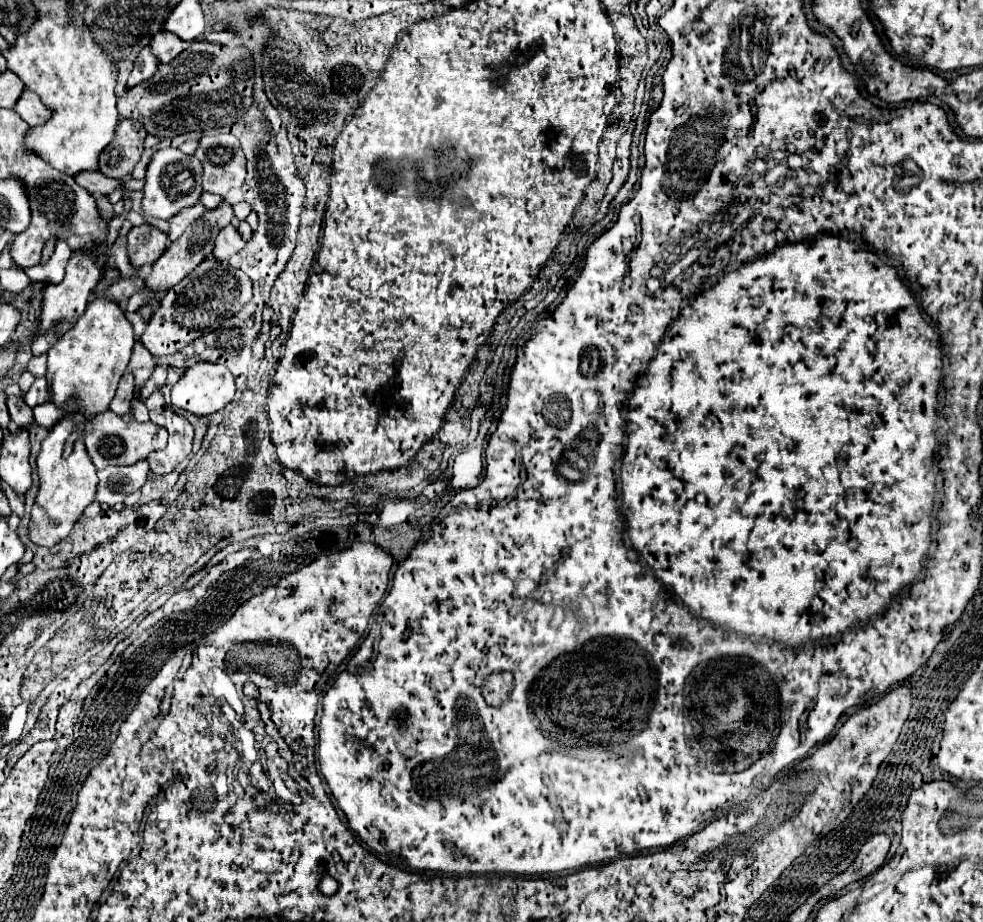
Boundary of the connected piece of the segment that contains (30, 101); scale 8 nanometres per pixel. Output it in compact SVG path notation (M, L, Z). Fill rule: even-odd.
M24 88L24 92L20 94L18 102L14 104L14 110L28 126L40 126L48 120L48 108L42 106L40 96L28 88Z

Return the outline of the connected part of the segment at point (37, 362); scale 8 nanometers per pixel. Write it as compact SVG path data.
M46 354L34 356L34 358L28 362L28 372L32 372L34 376L46 376Z

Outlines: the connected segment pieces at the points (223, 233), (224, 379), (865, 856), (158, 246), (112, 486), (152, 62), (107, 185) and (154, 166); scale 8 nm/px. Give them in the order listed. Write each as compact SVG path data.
M228 224L226 228L220 230L220 234L216 236L216 244L214 244L214 250L212 250L212 256L218 260L218 262L224 262L228 260L232 254L236 254L238 250L244 248L244 240L240 236L240 232Z
M196 362L172 388L172 404L192 414L212 414L234 398L232 372L216 362Z
M874 834L872 838L868 838L866 844L860 848L858 856L854 858L854 862L848 866L848 870L846 870L848 874L836 878L836 880L840 880L836 886L842 888L846 884L858 882L858 880L866 878L868 874L872 874L874 870L878 870L884 864L888 848L890 848L890 838L886 834Z
M152 224L132 226L128 232L130 264L134 268L150 266L166 250L166 242L168 242L168 236Z
M140 460L132 466L116 466L116 468L104 468L98 472L100 484L96 500L108 506L114 506L116 502L122 502L128 494L140 490L146 482L150 468L146 460Z
M146 46L146 50L140 50L136 64L128 76L128 86L134 86L136 82L144 82L148 78L152 78L152 74L158 70L158 60L156 56L150 52L150 46Z
M82 170L82 174L76 174L74 180L90 194L108 194L112 190L122 188L122 184L118 180L104 178L104 174L100 174L98 170Z
M164 148L154 152L146 166L142 192L142 210L146 216L158 220L172 218L172 214L178 214L182 208L188 208L200 200L200 162L196 162L194 156L188 156L178 148Z

